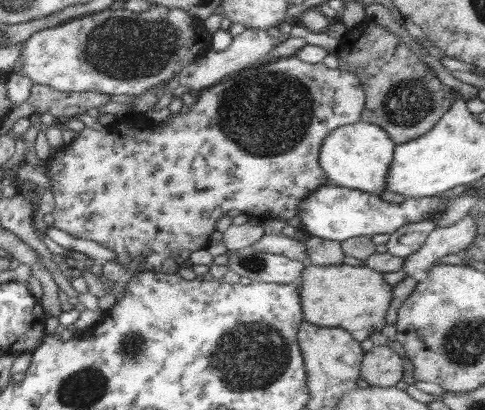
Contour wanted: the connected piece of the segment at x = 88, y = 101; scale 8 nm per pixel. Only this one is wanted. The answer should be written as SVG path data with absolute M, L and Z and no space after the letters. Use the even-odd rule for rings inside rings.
M33 83L27 102L36 110L35 115L42 116L46 113L54 116L57 121L63 121L78 117L80 113L86 114L92 108L103 107L110 101L110 96L94 91L63 93L46 85Z

